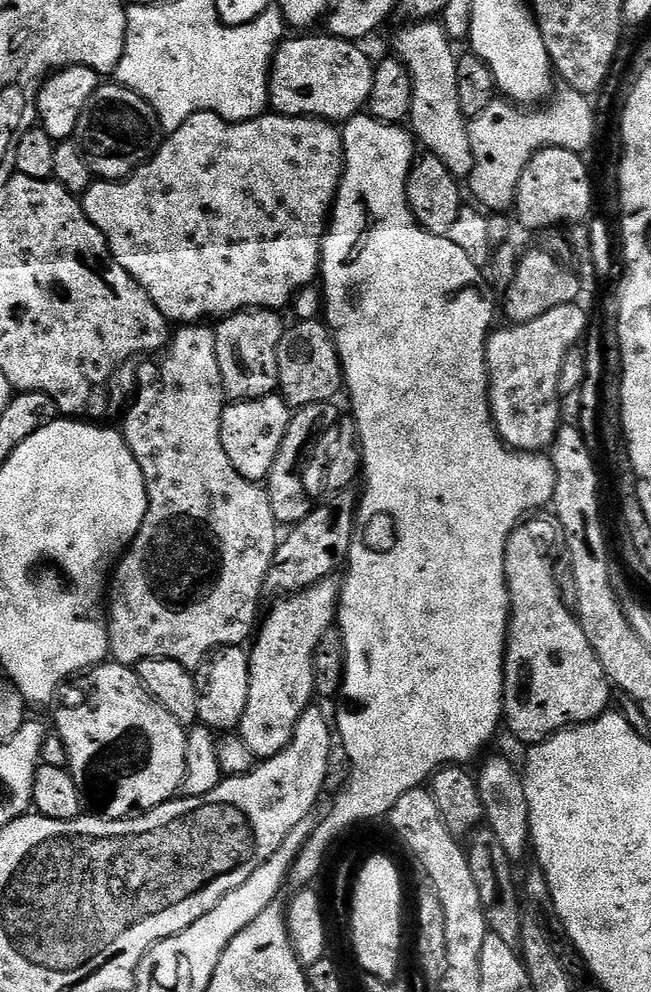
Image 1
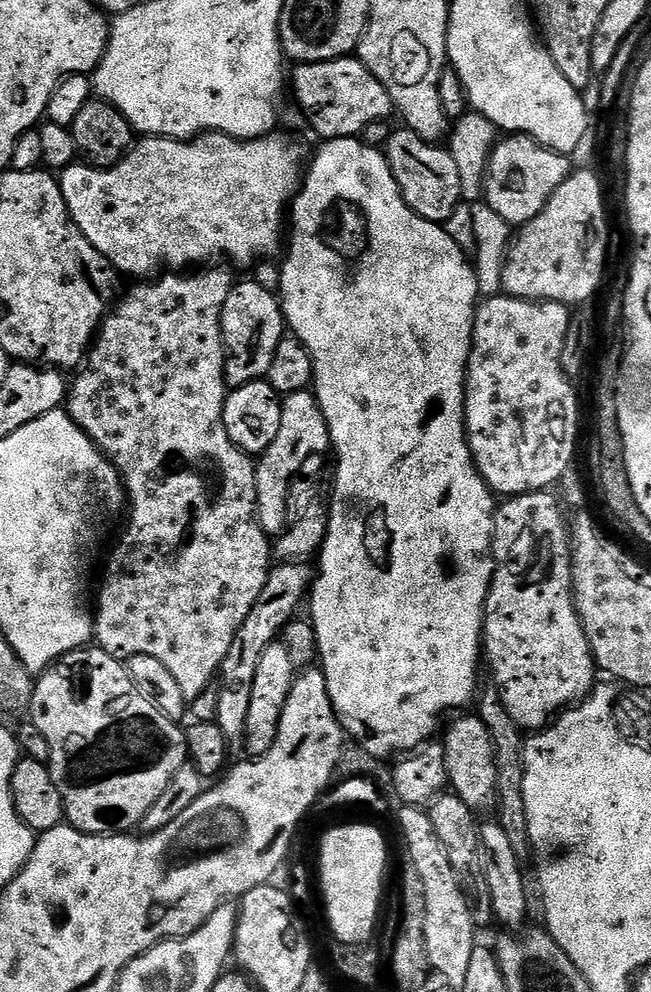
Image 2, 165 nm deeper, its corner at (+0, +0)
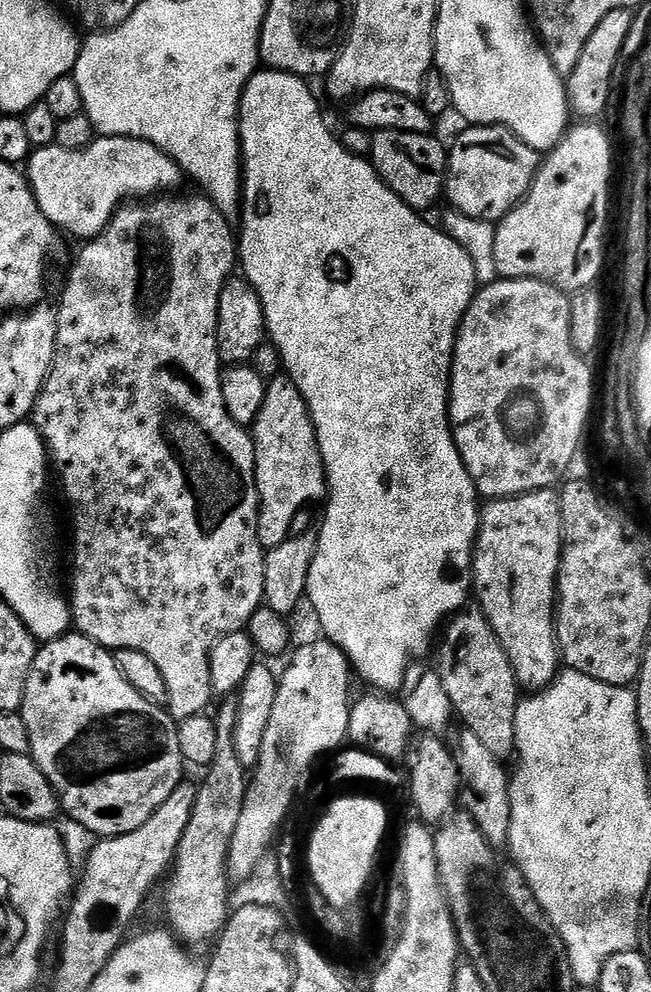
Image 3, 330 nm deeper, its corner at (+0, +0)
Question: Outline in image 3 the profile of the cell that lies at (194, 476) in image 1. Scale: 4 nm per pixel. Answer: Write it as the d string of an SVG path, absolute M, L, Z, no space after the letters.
M164 194L159 198L148 198L143 202L128 202L123 208L116 211L116 217L107 224L94 239L87 241L84 248L76 256L72 264L72 273L64 284L64 293L60 296L60 304L56 308L56 325L58 326L58 338L56 339L56 353L52 369L48 371L46 382L38 394L38 402L34 406L30 423L38 430L40 437L44 439L44 447L48 450L48 458L54 469L54 476L60 479L60 488L68 499L68 512L72 515L72 544L76 547L76 557L72 560L72 592L70 591L70 607L72 610L72 624L75 631L80 635L90 638L95 644L109 650L138 650L158 666L162 673L162 679L166 681L166 694L168 703L166 711L173 720L179 722L186 718L203 716L209 711L208 703L214 700L214 693L210 678L210 658L216 643L232 635L235 632L243 632L247 629L252 615L264 604L264 557L266 550L260 544L258 538L258 514L260 513L260 499L258 498L258 486L256 485L256 441L253 440L251 431L245 425L234 422L226 410L226 402L222 402L222 365L220 351L218 350L218 302L222 298L222 290L233 275L232 267L238 264L238 236L233 225L222 218L222 214L214 207L212 201L203 194L196 196L176 196L180 194Z

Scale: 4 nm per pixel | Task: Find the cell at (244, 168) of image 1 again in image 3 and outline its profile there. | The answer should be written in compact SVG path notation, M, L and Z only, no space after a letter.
M100 136L78 150L55 146L35 149L26 161L26 175L42 214L46 214L48 221L56 225L61 233L69 232L77 236L80 242L90 241L102 234L104 227L116 217L116 211L123 208L126 202L136 202L141 198L152 198L179 189L176 187L182 181L179 166L166 153L158 150L158 146L125 136Z

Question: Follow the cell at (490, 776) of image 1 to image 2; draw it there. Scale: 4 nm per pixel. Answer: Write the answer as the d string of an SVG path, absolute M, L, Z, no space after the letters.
M468 714L457 715L460 717L448 729L443 729L445 732L442 751L448 770L448 783L455 796L468 803L473 812L483 814L487 808L495 809L498 804L496 747L490 738L490 730L480 720L479 715L464 715Z

